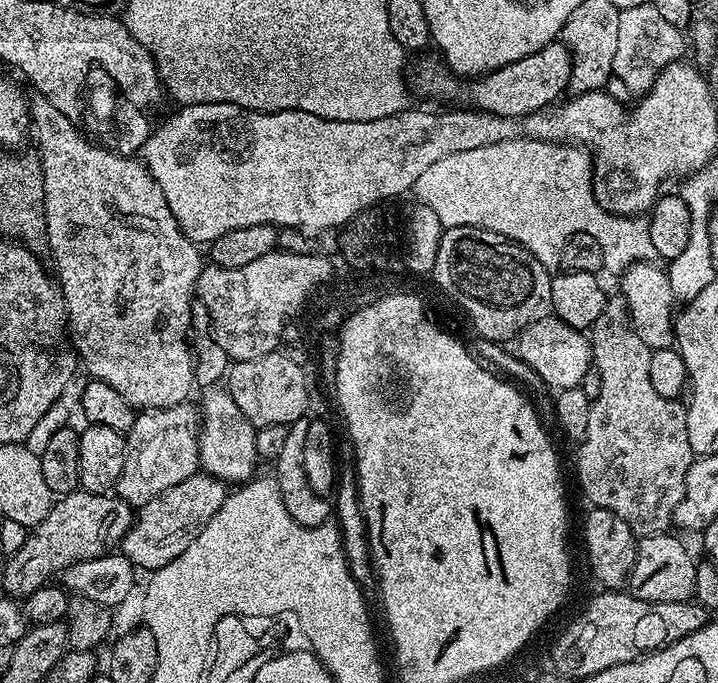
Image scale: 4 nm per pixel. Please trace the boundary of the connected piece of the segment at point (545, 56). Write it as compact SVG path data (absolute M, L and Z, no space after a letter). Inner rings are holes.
M562 42L547 44L542 50L530 54L513 64L507 64L497 72L489 72L471 81L468 96L471 107L499 116L529 116L535 112L543 112L557 103L563 92L569 91L568 83L572 73L572 54Z

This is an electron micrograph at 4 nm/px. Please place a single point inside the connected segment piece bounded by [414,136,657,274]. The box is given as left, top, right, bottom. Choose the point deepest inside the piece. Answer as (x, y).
(537, 193)

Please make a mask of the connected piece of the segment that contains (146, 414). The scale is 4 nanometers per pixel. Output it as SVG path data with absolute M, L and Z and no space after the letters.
M185 402L169 408L154 408L144 410L137 415L134 426L126 433L124 449L124 465L114 489L115 495L133 509L138 510L150 502L150 498L158 498L162 490L170 490L170 486L178 486L178 482L186 482L186 478L197 475L200 468L200 425L198 412L191 408L191 403Z

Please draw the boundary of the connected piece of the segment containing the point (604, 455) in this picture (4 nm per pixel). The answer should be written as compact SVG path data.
M612 294L607 297L605 308L590 327L590 343L592 363L601 375L601 393L592 401L590 423L586 426L586 434L579 441L576 476L580 479L580 488L589 500L589 505L618 514L618 518L622 518L622 522L626 522L632 532L640 536L668 532L673 523L674 510L678 502L682 502L686 473L694 459L690 434L686 430L688 409L678 400L662 398L662 394L654 390L650 383L652 349L632 329L623 296Z

